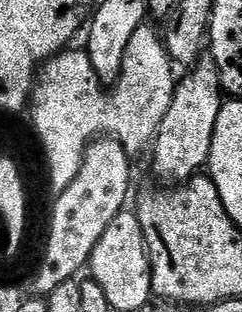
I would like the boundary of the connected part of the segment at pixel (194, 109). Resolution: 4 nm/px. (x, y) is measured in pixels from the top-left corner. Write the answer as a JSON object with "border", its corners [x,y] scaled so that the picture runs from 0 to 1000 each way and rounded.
{"border":[[[864,183],[826,186],[773,240],[723,269],[715,324],[698,324],[698,362],[665,388],[657,420],[632,449],[640,484],[645,577],[690,593],[773,583],[855,535],[880,465],[880,413],[897,401],[897,362],[913,362],[930,295],[888,202]]]}

